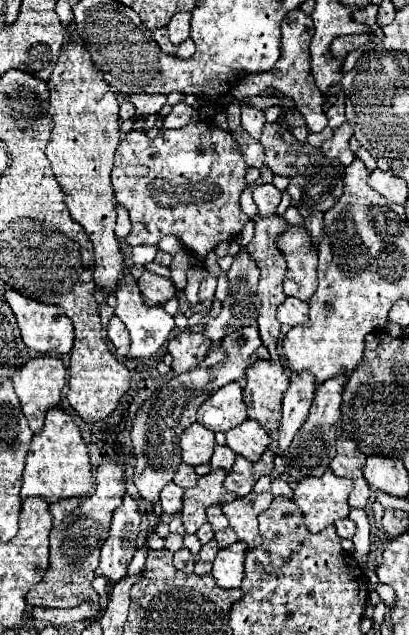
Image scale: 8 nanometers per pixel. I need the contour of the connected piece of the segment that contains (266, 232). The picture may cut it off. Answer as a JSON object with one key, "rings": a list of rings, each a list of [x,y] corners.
{"rings":[[[255,215],[253,217],[255,221],[255,235],[253,235],[253,241],[245,247],[245,251],[251,255],[251,259],[257,263],[259,267],[259,285],[257,285],[257,295],[261,299],[261,309],[259,309],[259,333],[261,333],[261,339],[263,339],[263,345],[269,349],[271,353],[271,359],[273,361],[279,361],[279,355],[275,351],[275,341],[279,337],[279,329],[281,329],[281,323],[277,321],[275,313],[277,313],[277,305],[285,299],[285,293],[283,293],[283,277],[285,277],[285,271],[287,271],[287,265],[285,265],[285,259],[283,255],[279,253],[277,245],[275,245],[275,237],[281,235],[287,225],[285,225],[285,219],[279,217],[279,215],[271,215],[271,217],[261,217],[261,215]]]}

